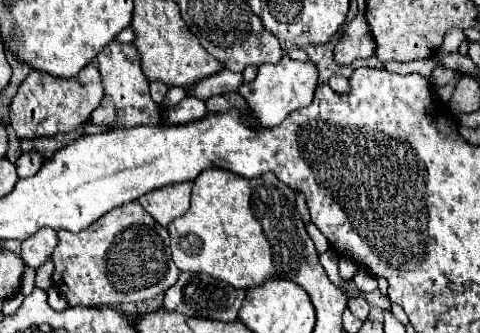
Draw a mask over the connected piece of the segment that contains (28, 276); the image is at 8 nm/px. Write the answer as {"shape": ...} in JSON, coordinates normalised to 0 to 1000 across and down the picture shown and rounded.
{"shape":[[[56,799],[48,817],[48,835],[44,835],[44,883],[60,889],[69,877],[69,865],[73,865],[73,811]]]}

